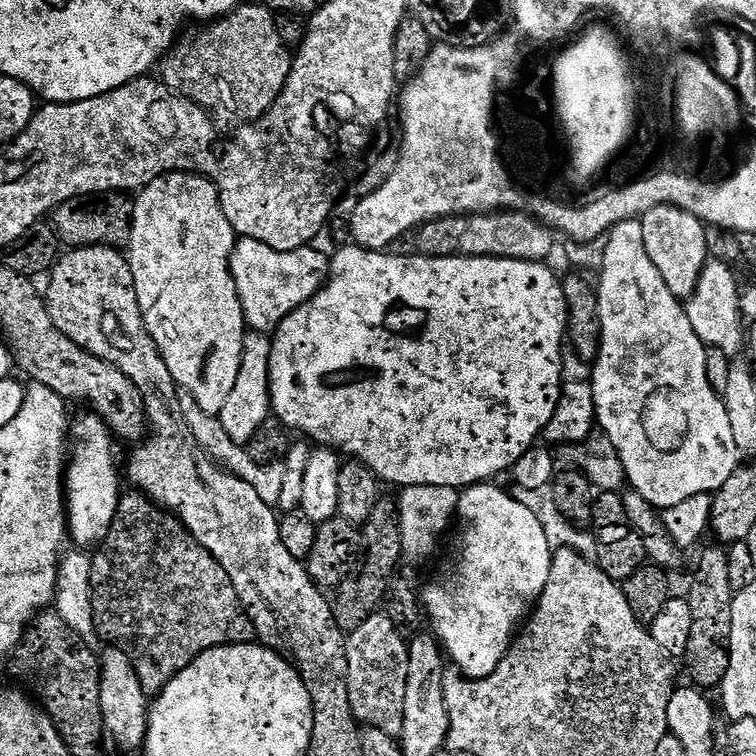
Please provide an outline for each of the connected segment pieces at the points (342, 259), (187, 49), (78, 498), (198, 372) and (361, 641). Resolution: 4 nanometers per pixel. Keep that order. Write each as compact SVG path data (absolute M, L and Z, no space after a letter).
M359 246L345 247L342 254L336 256L328 274L328 283L317 296L291 312L276 327L270 350L271 415L293 433L305 432L313 445L330 448L337 454L365 464L385 485L400 484L401 489L446 486L463 490L474 484L495 481L499 472L512 470L518 460L534 447L539 441L536 439L539 436L541 439L550 418L554 418L554 412L558 410L562 385L566 380L564 348L566 352L568 330L568 307L561 277L556 277L544 262L535 264L510 258L462 255L446 258L384 255L388 254L370 254L369 249Z
M241 3L227 16L221 16L207 26L197 27L200 29L189 36L181 35L158 68L159 79L164 81L171 92L177 92L182 98L194 102L221 125L239 126L262 118L282 94L286 78L290 78L293 53L282 42L282 28L276 25L277 17L263 3L260 4Z
M87 414L70 428L70 463L66 468L66 507L68 531L71 539L80 544L103 544L114 522L114 514L120 505L122 472L116 469L116 452L112 449L114 437L104 419Z
M168 172L165 176L154 178L147 188L143 189L134 200L134 218L132 219L132 233L126 245L126 257L130 270L133 271L134 287L138 294L138 304L142 310L142 318L146 322L146 330L154 338L170 374L174 378L180 392L188 392L202 410L211 416L219 416L222 406L226 406L229 394L234 390L234 382L238 379L238 370L242 366L242 346L246 335L244 311L242 302L238 298L238 290L234 286L232 277L232 252L236 249L238 237L230 226L230 218L226 218L226 210L222 210L220 189L207 176L198 176L194 172Z
M377 610L358 630L347 633L346 662L350 686L350 710L361 725L377 728L399 738L404 725L406 706L406 674L410 674L409 641L405 633L390 622L383 611Z

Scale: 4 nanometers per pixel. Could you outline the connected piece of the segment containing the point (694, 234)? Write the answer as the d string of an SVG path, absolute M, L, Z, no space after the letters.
M673 204L650 210L640 220L642 238L646 238L646 254L650 254L650 262L658 266L658 274L666 281L666 286L675 296L687 298L694 294L704 267L710 260L708 255L708 236L706 225L694 214Z

